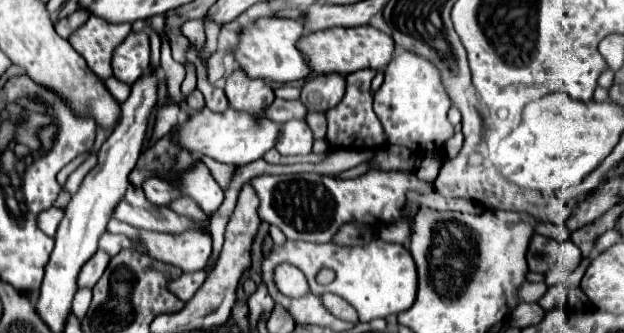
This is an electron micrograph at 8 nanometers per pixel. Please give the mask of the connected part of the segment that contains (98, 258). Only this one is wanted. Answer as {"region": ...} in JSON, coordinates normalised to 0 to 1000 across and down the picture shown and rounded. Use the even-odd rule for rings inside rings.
{"region":[[[157,751],[128,811],[125,823],[125,865],[151,865],[151,853],[160,841],[160,829],[167,823],[167,805],[173,799],[176,769],[163,751]]]}

